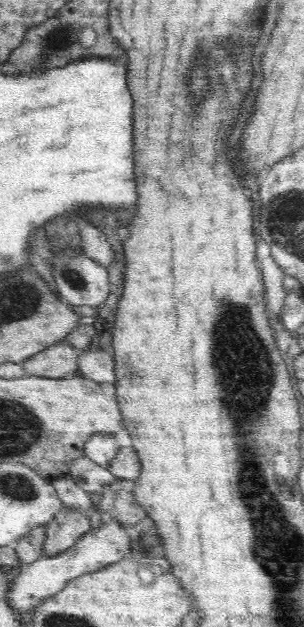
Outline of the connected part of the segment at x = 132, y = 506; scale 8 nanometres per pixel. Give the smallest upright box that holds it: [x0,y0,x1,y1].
[91,478,147,528]

